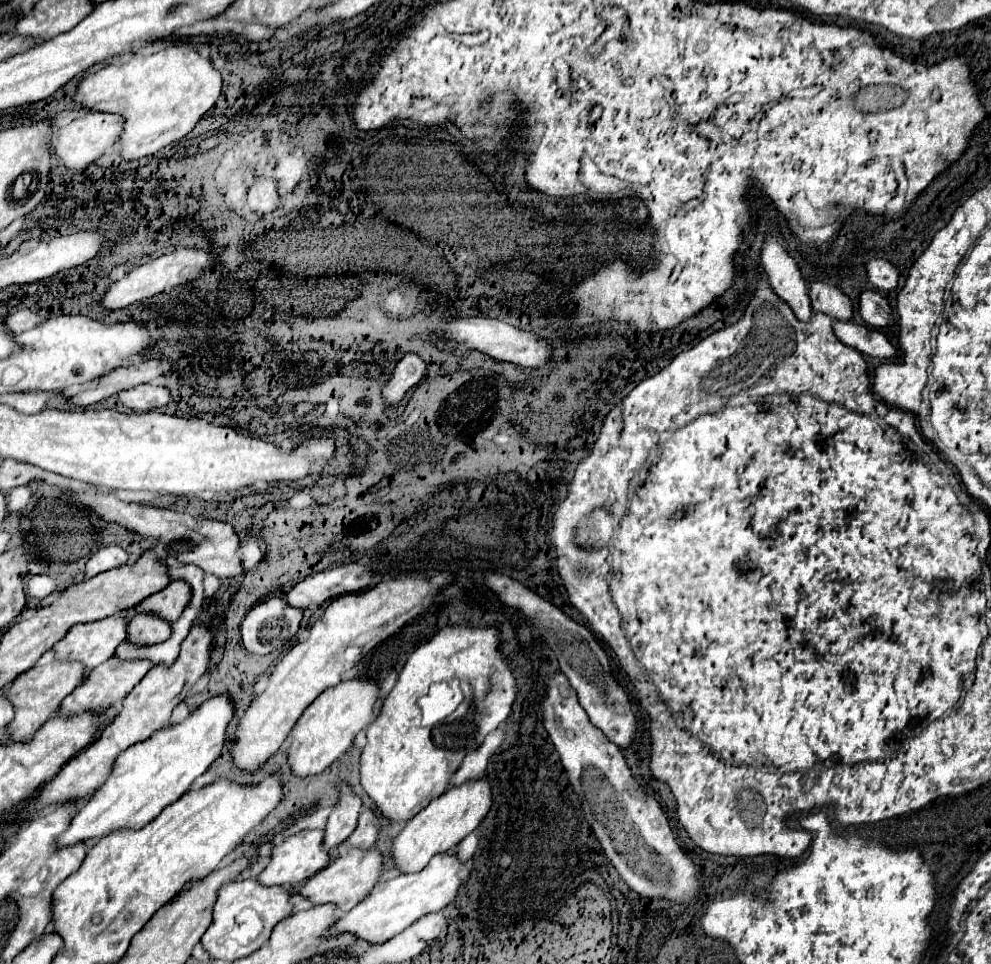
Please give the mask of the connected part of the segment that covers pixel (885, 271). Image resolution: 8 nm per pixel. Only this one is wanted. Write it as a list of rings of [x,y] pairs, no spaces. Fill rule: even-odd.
[[[871,259],[867,265],[867,275],[869,275],[869,281],[871,281],[871,285],[875,285],[879,291],[883,291],[883,293],[895,293],[899,287],[899,273],[897,273],[897,269],[889,263],[889,261],[885,261],[885,259]]]

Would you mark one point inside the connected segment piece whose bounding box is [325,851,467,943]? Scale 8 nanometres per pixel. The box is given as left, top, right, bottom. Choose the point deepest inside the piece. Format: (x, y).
(392, 906)

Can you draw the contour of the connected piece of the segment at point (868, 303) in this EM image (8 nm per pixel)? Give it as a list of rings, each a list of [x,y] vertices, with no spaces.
[[[865,291],[859,297],[859,313],[863,317],[863,321],[871,327],[877,329],[887,329],[889,325],[893,325],[893,313],[891,313],[891,305],[887,303],[885,297],[873,293],[873,291]]]

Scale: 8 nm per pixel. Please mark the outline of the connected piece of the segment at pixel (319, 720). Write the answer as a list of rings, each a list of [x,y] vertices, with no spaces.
[[[349,679],[317,697],[299,717],[291,731],[291,745],[287,749],[287,763],[295,777],[317,775],[333,761],[345,755],[355,735],[375,719],[375,703],[379,685],[369,679]]]

